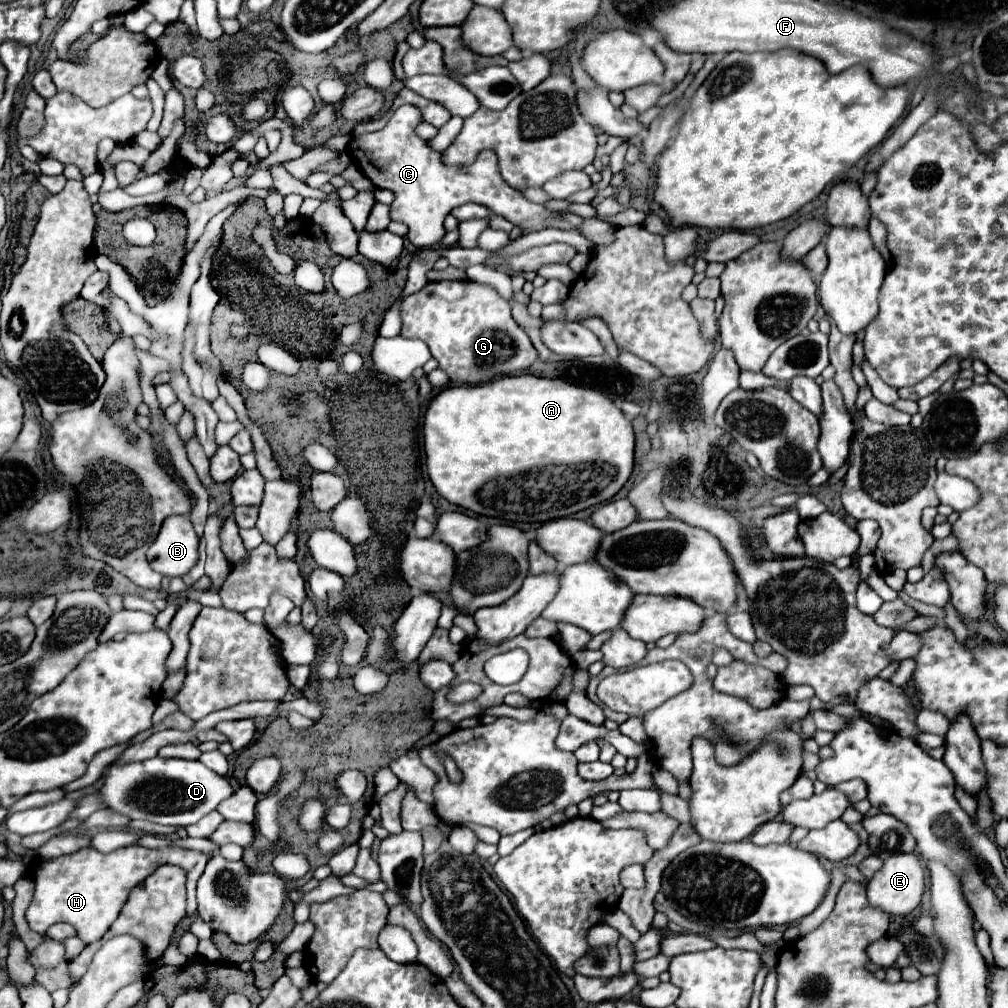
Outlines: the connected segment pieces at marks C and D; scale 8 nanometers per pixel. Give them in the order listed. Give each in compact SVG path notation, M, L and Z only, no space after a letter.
M398 107L390 117L388 125L378 133L354 135L350 141L350 155L354 157L358 169L380 189L390 189L396 199L390 205L390 219L408 225L408 239L416 249L428 249L438 245L444 237L446 215L464 203L478 203L488 207L494 215L508 219L520 229L540 231L540 229L578 229L586 239L596 245L608 245L614 239L614 225L600 219L586 219L570 211L552 211L544 205L528 201L520 191L508 187L498 173L498 159L492 151L482 151L470 167L446 167L440 161L440 153L428 149L426 141L414 133L414 127L422 121L416 107Z
M154 757L140 763L112 765L104 773L102 795L110 809L116 809L130 819L146 819L160 825L182 825L188 827L210 811L214 811L222 801L232 797L234 789L230 781L198 759L164 759Z

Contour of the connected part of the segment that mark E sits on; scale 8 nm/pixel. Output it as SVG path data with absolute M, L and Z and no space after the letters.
M896 853L884 861L884 867L866 883L866 895L874 909L880 909L888 915L908 915L914 911L924 893L926 871L916 853Z

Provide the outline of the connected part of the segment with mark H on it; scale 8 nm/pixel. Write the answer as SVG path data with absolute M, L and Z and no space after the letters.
M138 845L120 847L112 853L100 853L94 847L84 847L84 849L70 853L70 855L62 855L62 857L54 857L54 859L40 859L32 867L34 897L32 897L32 903L26 911L26 921L28 921L30 929L38 935L46 935L46 929L54 923L70 923L78 931L78 937L86 945L92 941L98 941L110 929L112 921L116 919L116 915L124 907L124 901L128 901L128 891L132 891L136 885L140 885L140 881L144 881L144 877L148 877L148 873L152 873L160 865L178 865L188 873L188 881L186 881L188 909L186 909L186 913L192 915L192 913L196 913L196 881L202 875L208 859L210 859L210 855L188 851L188 849L176 849L176 847L172 847L172 849L146 849L146 847L138 847Z

